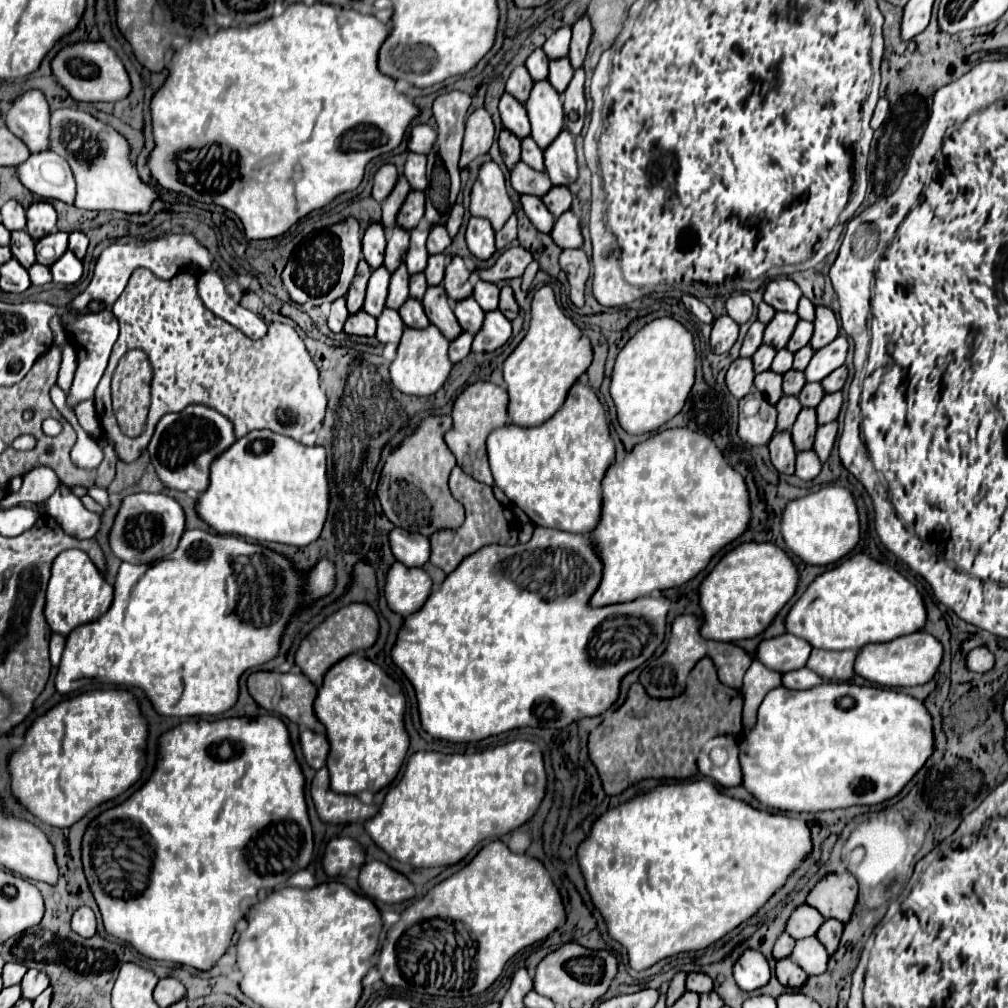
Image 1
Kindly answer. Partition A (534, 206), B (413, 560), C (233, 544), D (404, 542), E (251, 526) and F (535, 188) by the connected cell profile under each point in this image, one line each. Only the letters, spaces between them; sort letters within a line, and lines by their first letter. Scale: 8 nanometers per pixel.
A
B D
C
E
F

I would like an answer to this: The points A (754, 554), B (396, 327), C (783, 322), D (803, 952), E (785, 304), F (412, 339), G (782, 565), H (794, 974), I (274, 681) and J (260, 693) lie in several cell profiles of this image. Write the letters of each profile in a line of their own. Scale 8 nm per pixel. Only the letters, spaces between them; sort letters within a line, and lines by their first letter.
A G
B
C
D
E
F
H
I J

